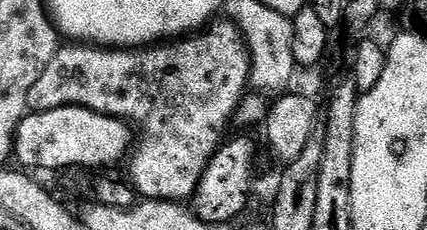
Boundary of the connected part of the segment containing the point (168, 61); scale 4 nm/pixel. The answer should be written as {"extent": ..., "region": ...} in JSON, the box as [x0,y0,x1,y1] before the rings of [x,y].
{"extent":[29,20,251,203],"region":[[[217,20],[188,36],[144,48],[65,45],[57,49],[51,64],[43,68],[43,76],[39,76],[29,90],[29,110],[86,106],[100,114],[128,120],[139,131],[127,158],[127,178],[138,195],[145,200],[162,202],[184,203],[192,199],[207,164],[223,145],[221,133],[230,129],[237,105],[247,93],[251,60],[249,45],[245,43],[241,29],[234,22]]]}

